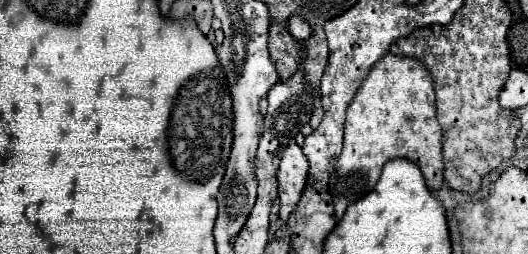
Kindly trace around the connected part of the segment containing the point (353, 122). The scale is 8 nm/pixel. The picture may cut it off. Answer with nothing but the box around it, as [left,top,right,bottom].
[330,54,442,222]

